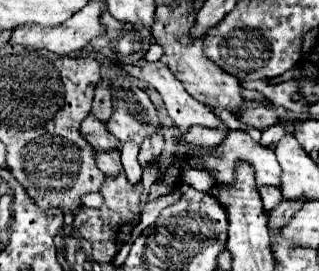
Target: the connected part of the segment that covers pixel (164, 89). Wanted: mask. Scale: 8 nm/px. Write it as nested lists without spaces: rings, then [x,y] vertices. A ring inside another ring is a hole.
[[[141,60],[137,64],[121,64],[121,68],[139,80],[145,80],[161,94],[165,108],[181,134],[187,134],[187,130],[195,124],[207,128],[223,124],[221,118],[213,110],[209,110],[209,106],[187,94],[183,84],[171,74],[167,66],[163,66],[163,62],[151,64]]]

